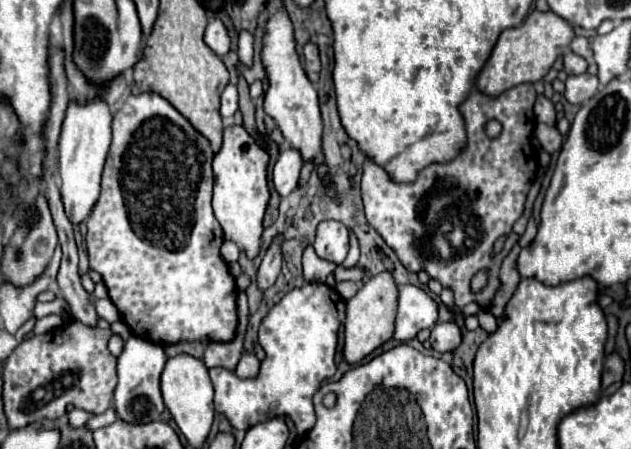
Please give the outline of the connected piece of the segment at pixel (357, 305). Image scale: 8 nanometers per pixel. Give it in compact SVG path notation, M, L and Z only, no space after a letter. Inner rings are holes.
M382 271L374 277L370 277L358 289L358 293L346 303L344 359L348 363L362 361L366 355L370 355L374 349L382 347L392 337L396 337L398 341L410 341L420 331L420 328L412 323L400 305L394 300L392 292L393 278L394 275L390 271ZM396 309L398 309L398 313L396 313ZM394 321L396 321L396 331L394 331Z

